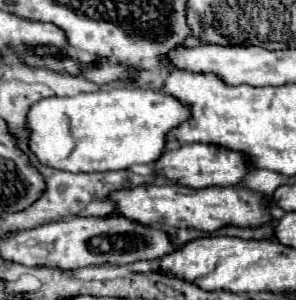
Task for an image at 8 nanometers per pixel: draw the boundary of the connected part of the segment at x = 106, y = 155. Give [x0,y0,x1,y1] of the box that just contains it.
[27,88,191,172]

